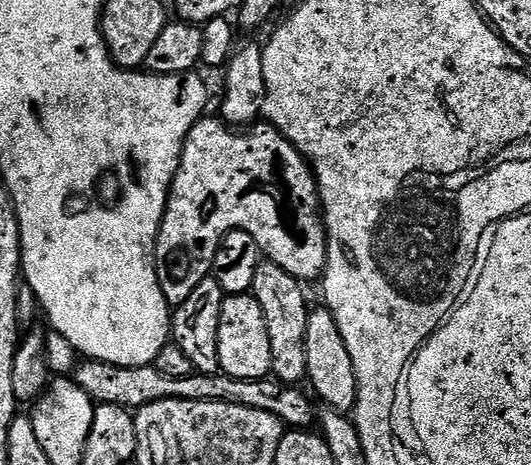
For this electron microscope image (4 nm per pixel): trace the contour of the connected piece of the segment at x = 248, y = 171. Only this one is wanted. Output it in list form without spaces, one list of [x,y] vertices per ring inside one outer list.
[[[210,116],[199,117],[186,136],[182,158],[174,182],[170,184],[170,198],[166,201],[166,213],[162,216],[154,248],[164,299],[171,307],[182,305],[204,278],[211,276],[216,251],[233,229],[248,231],[248,235],[256,239],[263,258],[288,271],[288,275],[303,283],[317,282],[326,271],[326,223],[322,216],[322,200],[318,198],[318,180],[314,178],[310,162],[269,123],[255,124],[249,131],[235,131],[227,122]]]

